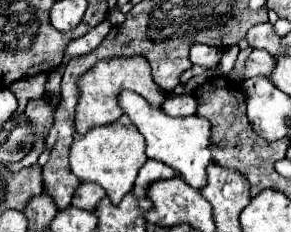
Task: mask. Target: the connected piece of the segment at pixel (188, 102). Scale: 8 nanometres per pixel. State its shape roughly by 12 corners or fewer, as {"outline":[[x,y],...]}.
{"outline":[[170,94],[162,110],[168,116],[192,116],[192,94]]}

